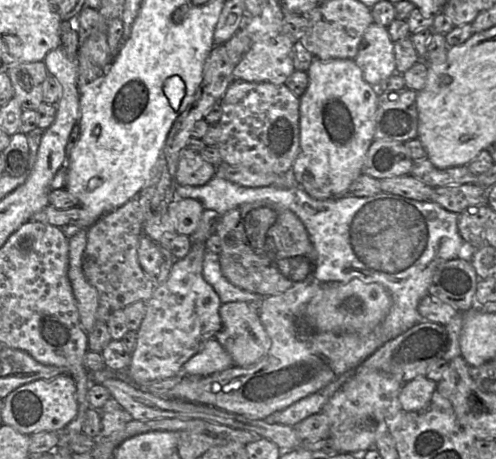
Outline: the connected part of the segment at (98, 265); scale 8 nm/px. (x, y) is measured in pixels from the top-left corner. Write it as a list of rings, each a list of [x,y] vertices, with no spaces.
[[[137,197],[127,201],[124,205],[119,207],[118,209],[105,214],[104,216],[100,217],[92,226],[87,229],[87,243],[82,257],[82,269],[83,273],[88,280],[88,282],[97,290],[99,299],[101,301],[106,302],[111,310],[116,309],[124,309],[127,305],[133,304],[138,301],[147,301],[151,298],[152,293],[155,288],[154,279],[148,277],[144,271],[142,270],[137,256],[137,249],[139,244],[139,239],[143,235],[143,224],[144,224],[144,213],[141,207],[141,204]]]

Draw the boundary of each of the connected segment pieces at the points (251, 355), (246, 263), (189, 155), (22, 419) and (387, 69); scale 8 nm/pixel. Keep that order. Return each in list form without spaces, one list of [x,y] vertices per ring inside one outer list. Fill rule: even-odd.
[[[229,302],[219,308],[221,328],[215,339],[233,360],[234,366],[248,367],[270,349],[270,338],[260,315],[246,302]]]
[[[270,201],[243,204],[223,214],[215,234],[220,239],[223,276],[234,286],[262,297],[308,286],[315,279],[317,253],[301,220]]]
[[[184,148],[179,156],[176,181],[182,186],[202,186],[210,181],[217,167],[207,162],[199,152]]]
[[[70,375],[37,379],[11,391],[3,399],[1,419],[3,424],[16,431],[31,435],[41,431],[62,430],[77,414],[75,381]]]
[[[371,23],[354,60],[372,87],[378,87],[382,80],[393,75],[396,72],[394,43],[387,27]]]

